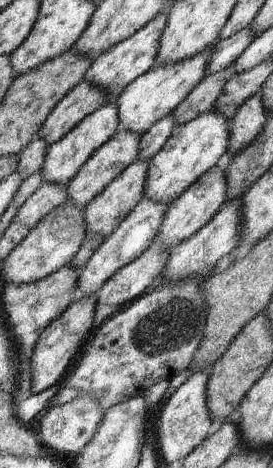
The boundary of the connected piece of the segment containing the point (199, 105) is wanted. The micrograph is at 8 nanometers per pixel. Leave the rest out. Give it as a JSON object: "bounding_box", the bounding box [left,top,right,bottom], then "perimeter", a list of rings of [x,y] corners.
{"bounding_box":[171,63,235,126],"perimeter":[[[232,63],[223,71],[205,76],[172,111],[171,116],[177,126],[185,125],[198,115],[211,111],[215,100],[223,93],[223,88],[235,73],[234,63]]]}

